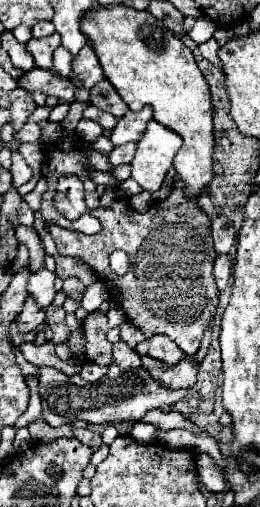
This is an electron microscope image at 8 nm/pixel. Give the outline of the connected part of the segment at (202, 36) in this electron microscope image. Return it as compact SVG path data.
M198 17L196 25L188 31L188 35L194 37L196 43L204 43L214 35L214 31L216 31L216 25L208 17Z

